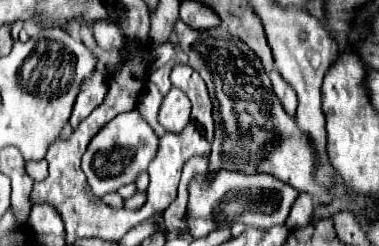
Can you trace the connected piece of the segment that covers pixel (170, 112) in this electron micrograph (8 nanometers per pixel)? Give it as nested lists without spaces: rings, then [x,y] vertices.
[[[171,89],[163,97],[159,109],[159,123],[171,133],[179,133],[189,121],[191,121],[191,101],[187,99],[187,95],[183,95],[183,91]]]

